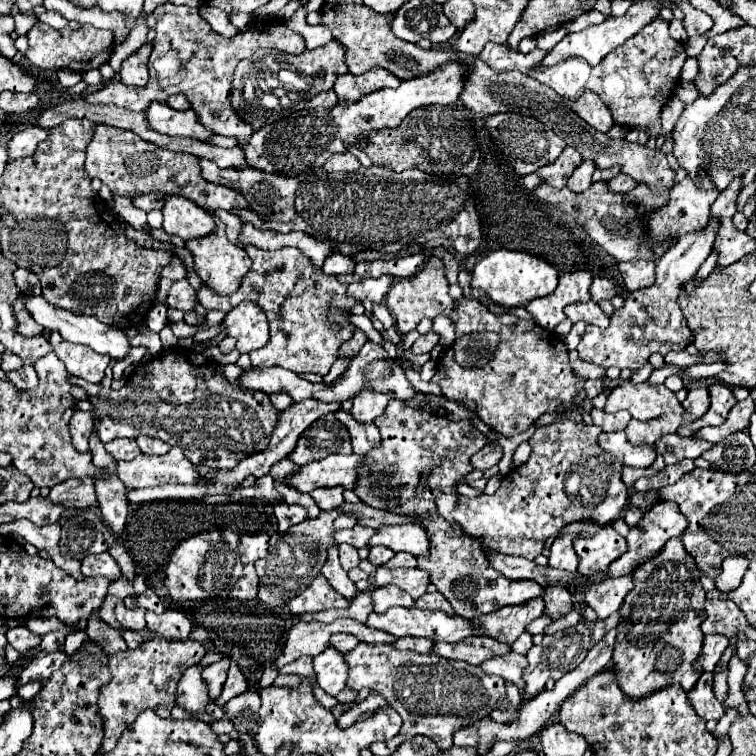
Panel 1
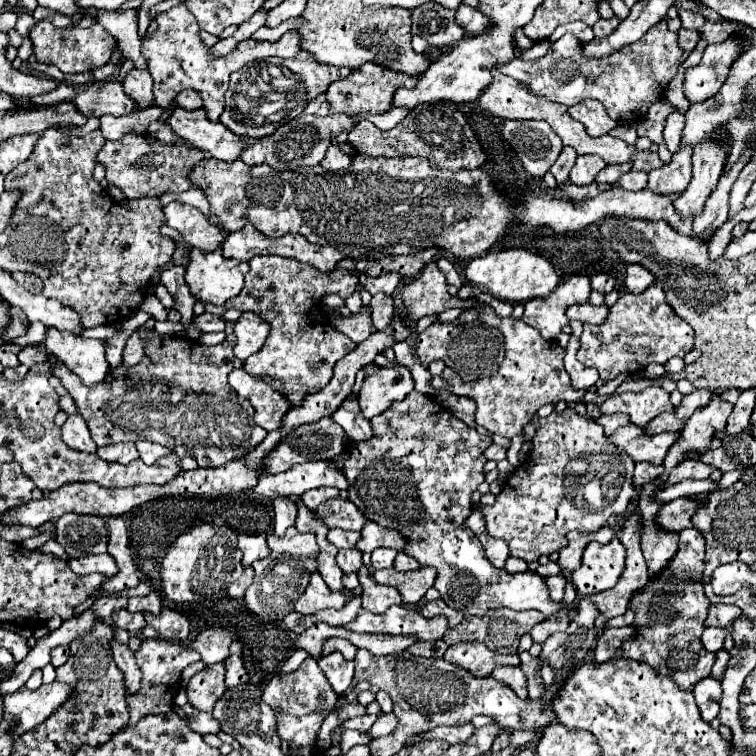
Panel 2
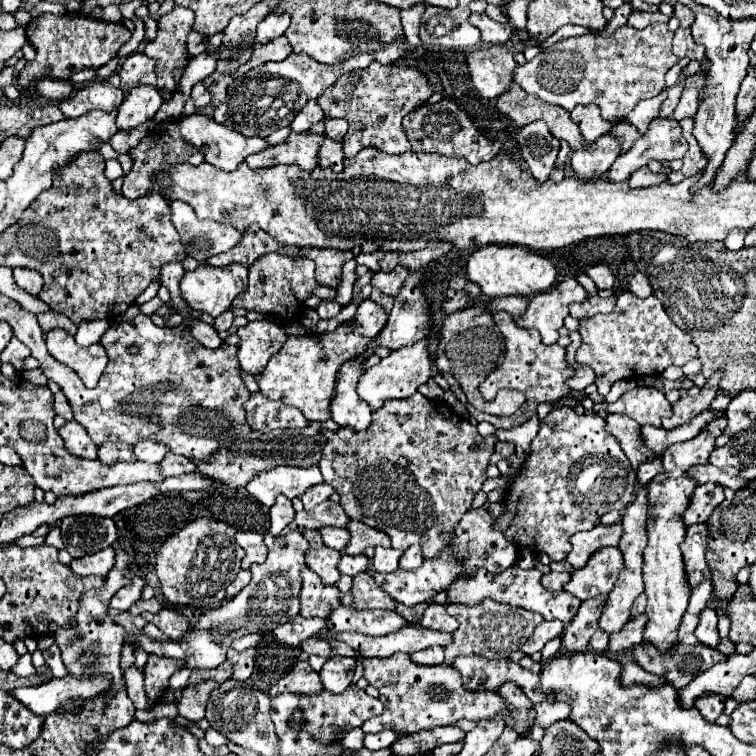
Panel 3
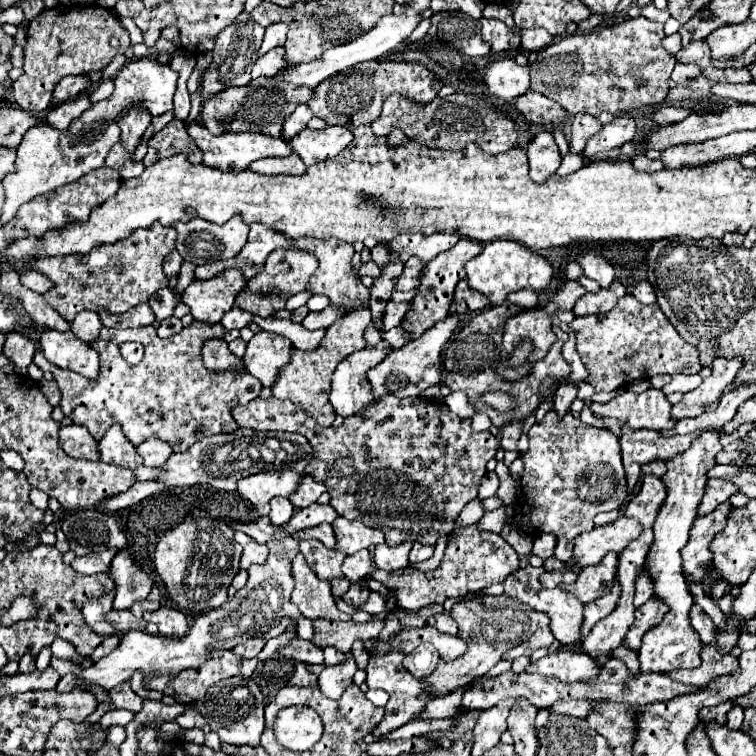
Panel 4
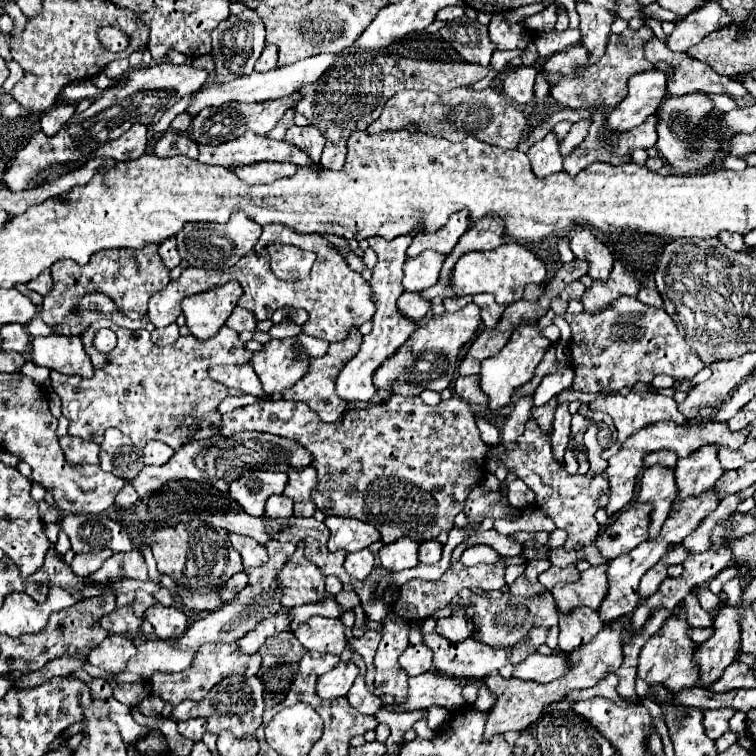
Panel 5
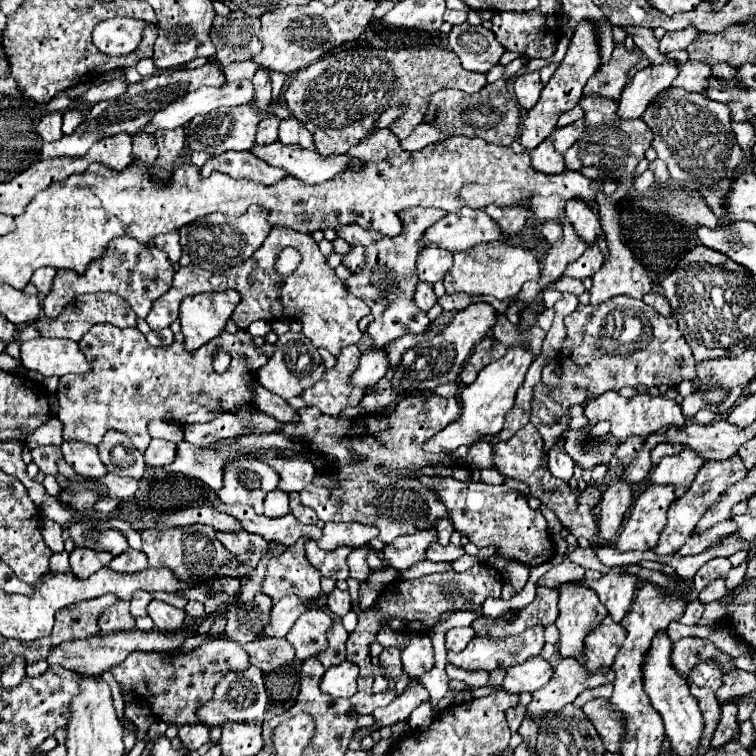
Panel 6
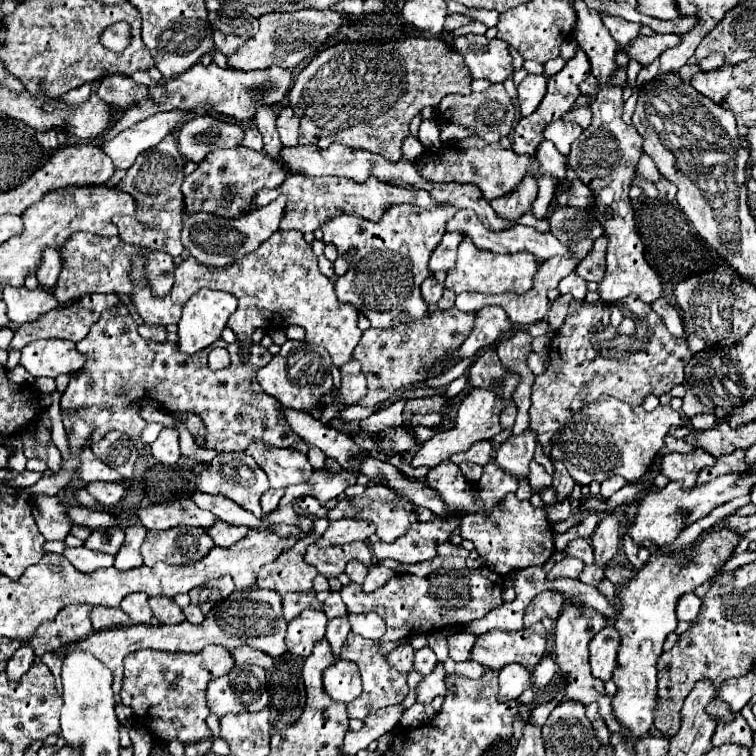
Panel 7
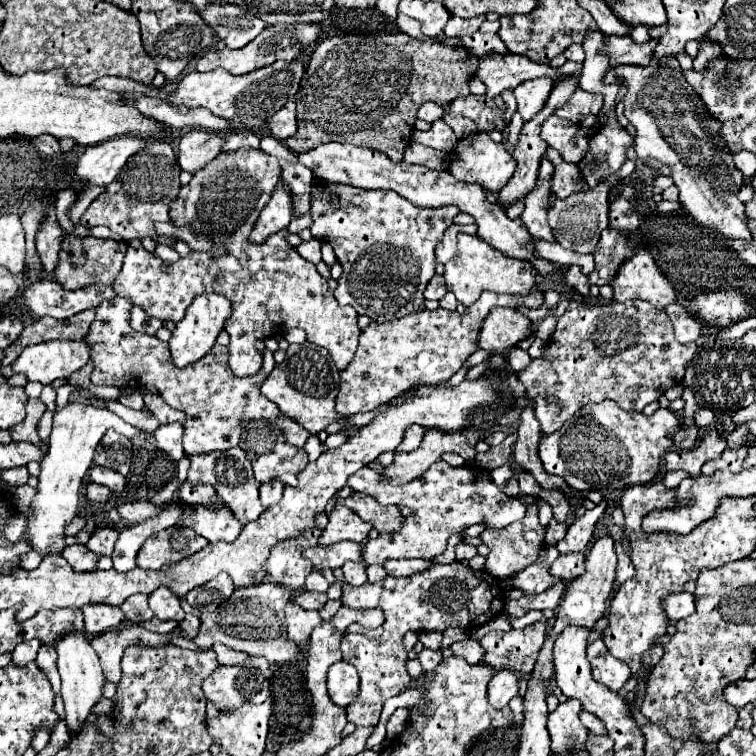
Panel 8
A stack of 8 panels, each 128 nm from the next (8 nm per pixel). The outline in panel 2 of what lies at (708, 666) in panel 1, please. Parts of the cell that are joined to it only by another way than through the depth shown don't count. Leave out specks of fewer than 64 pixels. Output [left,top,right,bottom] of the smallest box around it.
[700,628,724,652]

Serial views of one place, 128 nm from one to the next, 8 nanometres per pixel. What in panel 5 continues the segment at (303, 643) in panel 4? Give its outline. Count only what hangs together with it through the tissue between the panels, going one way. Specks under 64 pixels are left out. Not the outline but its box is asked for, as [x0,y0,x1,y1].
[260,632,306,668]

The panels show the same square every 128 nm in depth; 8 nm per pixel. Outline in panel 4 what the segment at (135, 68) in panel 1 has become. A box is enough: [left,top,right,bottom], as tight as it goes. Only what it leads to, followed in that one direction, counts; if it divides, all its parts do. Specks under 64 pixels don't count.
[120,110,152,154]

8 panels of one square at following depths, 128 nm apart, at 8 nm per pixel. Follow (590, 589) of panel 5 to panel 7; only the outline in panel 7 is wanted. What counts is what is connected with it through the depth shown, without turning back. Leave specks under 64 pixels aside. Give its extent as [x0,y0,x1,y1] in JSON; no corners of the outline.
[554,604,628,736]

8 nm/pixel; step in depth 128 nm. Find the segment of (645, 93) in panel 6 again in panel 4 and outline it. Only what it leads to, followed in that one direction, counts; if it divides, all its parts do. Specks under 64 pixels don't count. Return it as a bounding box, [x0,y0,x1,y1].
[584,116,636,158]

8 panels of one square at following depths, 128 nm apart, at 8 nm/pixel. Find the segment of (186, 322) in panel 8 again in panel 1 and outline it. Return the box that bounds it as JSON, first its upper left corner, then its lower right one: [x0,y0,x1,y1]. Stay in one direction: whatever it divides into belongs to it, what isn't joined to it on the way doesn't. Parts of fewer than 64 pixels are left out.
[186,216,252,294]

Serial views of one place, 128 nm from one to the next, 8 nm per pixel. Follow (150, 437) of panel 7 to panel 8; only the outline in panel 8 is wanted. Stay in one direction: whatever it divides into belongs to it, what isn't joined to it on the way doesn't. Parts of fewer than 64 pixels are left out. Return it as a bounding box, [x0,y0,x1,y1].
[4,400,140,556]

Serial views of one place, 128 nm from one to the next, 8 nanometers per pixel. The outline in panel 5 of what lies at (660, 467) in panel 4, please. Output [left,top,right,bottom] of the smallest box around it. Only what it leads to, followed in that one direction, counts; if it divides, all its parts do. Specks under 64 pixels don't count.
[644,450,676,466]

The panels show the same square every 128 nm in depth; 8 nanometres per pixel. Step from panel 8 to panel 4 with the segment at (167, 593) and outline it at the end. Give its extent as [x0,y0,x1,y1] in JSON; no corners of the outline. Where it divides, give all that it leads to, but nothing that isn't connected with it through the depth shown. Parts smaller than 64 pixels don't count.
[146,606,188,636]

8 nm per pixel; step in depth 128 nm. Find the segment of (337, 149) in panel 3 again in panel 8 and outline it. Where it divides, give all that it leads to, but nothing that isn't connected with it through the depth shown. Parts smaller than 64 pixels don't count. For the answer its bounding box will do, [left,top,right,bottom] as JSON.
[266,102,296,140]

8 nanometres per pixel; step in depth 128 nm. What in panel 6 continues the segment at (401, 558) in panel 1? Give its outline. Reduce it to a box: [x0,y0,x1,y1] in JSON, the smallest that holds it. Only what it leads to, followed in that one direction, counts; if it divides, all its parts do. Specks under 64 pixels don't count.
[428,542,464,562]

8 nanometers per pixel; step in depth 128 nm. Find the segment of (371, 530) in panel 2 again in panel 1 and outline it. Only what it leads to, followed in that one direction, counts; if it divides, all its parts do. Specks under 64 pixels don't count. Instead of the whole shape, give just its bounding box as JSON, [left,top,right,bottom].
[368,524,428,556]

